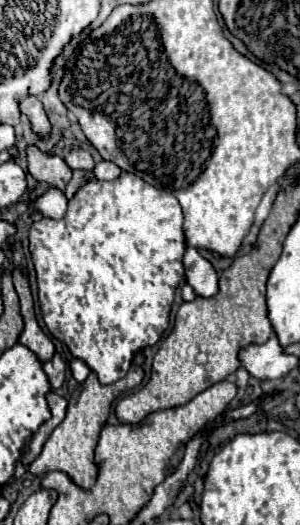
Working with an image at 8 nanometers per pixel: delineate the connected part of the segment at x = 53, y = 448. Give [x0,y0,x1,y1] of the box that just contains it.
[29,365,143,489]

